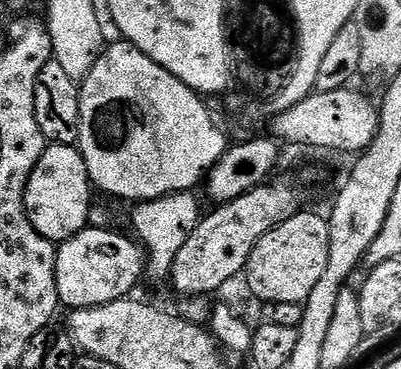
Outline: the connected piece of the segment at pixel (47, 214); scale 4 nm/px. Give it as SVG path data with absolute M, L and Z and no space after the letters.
M48 144L28 179L24 195L26 214L42 238L59 246L89 227L89 216L94 207L92 194L94 187L79 147L75 144Z

